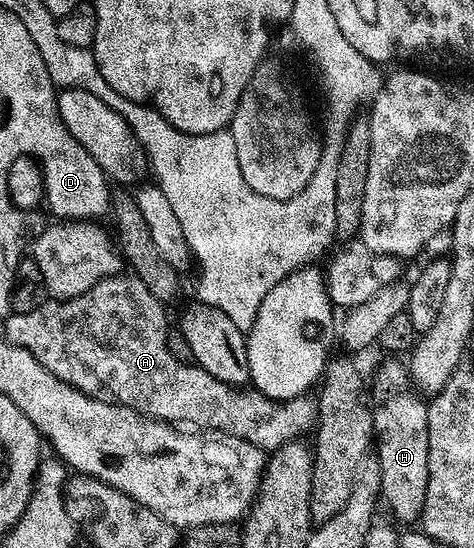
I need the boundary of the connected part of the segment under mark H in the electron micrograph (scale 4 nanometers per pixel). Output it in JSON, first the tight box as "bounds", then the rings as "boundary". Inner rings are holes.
{"bounds":[369,357,429,524],"boundary":[[[384,357],[384,362],[369,378],[369,402],[376,411],[391,410],[377,426],[377,450],[381,498],[392,512],[394,521],[415,524],[422,519],[425,492],[429,488],[429,424],[424,395],[411,382],[411,371],[398,357]]]}

